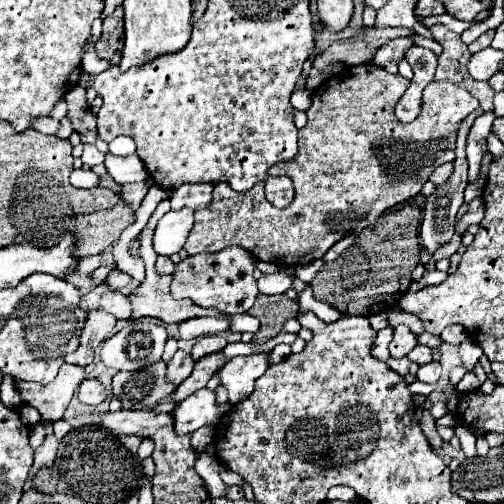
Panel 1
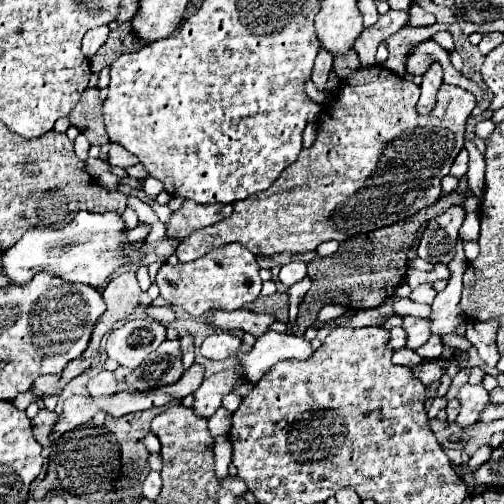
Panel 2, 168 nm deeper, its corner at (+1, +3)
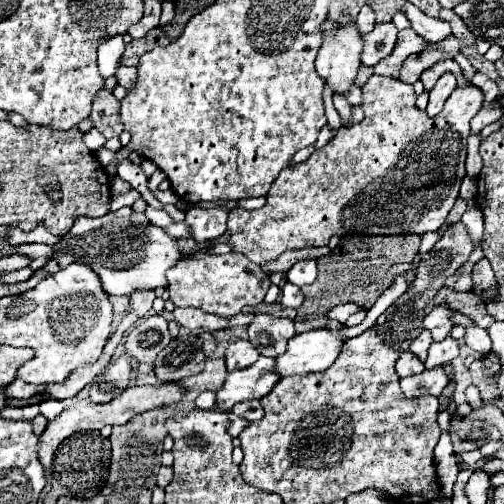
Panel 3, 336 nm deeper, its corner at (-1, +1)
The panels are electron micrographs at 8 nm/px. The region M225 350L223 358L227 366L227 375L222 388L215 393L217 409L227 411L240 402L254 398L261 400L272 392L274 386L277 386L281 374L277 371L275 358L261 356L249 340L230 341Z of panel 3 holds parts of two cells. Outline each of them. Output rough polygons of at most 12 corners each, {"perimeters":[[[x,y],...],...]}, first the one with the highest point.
{"perimeters":[[[249,340],[230,341],[227,371],[246,369],[261,355]],[[276,359],[227,371],[216,408],[261,400],[277,386]]]}

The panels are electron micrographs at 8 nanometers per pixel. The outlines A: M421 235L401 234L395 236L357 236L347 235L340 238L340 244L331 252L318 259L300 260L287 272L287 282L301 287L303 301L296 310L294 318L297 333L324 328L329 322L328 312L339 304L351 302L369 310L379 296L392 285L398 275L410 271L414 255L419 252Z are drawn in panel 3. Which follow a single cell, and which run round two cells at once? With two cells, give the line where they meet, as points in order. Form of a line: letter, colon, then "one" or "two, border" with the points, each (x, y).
A: two, border (317, 259), (315, 278), (309, 284), (301, 287)

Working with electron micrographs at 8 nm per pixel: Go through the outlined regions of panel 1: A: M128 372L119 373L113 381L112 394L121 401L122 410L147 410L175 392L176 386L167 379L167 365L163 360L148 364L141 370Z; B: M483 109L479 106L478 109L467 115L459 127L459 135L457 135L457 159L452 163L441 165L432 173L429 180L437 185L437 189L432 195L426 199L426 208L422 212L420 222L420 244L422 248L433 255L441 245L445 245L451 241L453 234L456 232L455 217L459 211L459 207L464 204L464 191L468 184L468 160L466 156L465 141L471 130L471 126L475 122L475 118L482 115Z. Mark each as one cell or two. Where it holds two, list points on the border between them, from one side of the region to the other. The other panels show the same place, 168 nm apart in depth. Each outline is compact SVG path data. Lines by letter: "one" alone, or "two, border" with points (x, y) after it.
A: one
B: two, border (453, 162), (451, 176), (437, 186)

